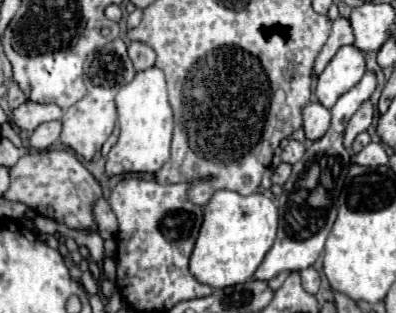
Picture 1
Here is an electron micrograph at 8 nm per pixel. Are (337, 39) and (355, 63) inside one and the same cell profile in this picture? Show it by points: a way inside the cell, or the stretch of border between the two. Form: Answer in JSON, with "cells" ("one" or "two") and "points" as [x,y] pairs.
{"cells":"two","points":[[314,81],[344,45],[353,45]]}

